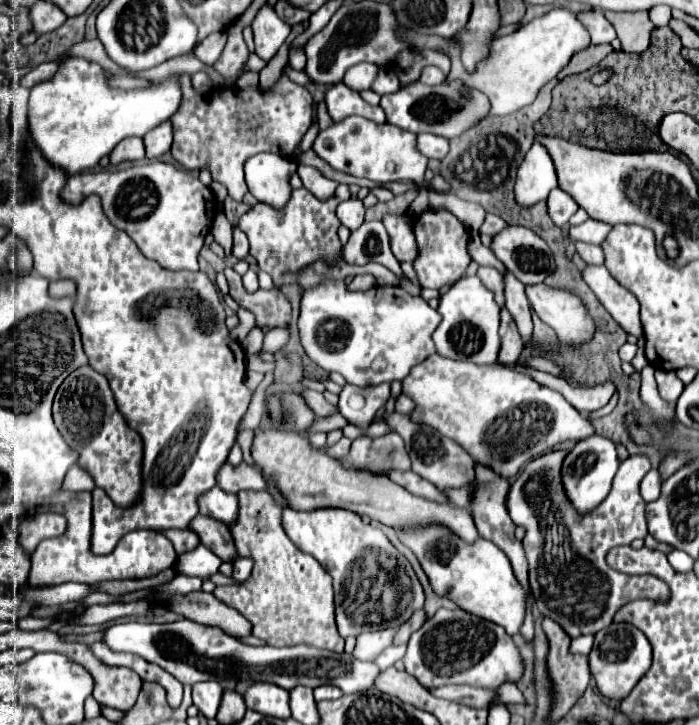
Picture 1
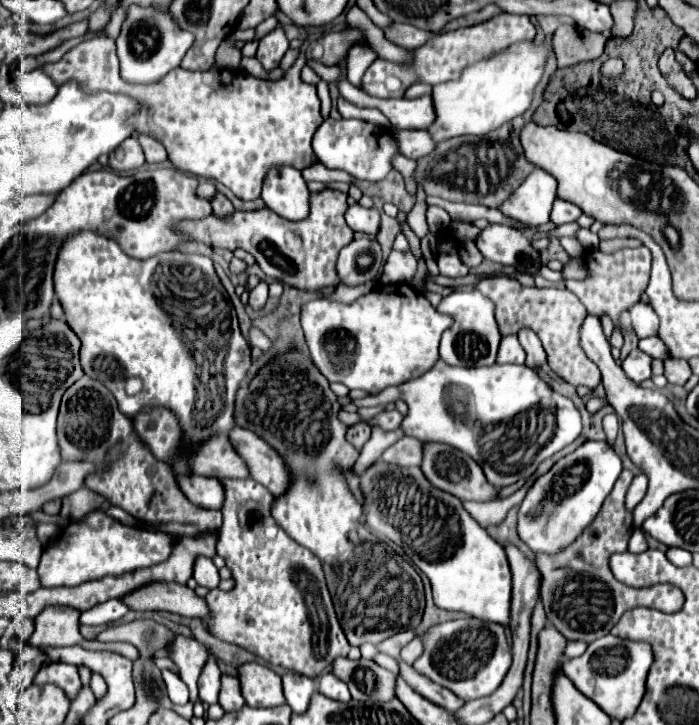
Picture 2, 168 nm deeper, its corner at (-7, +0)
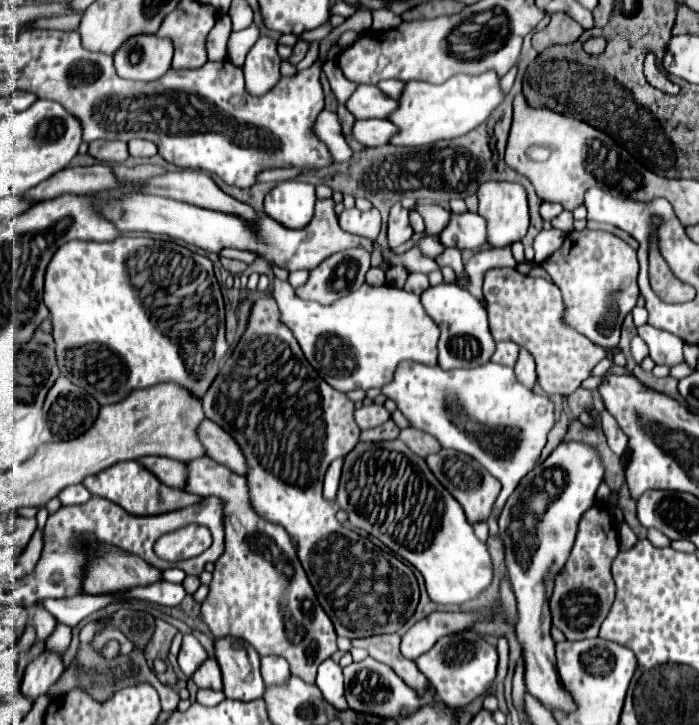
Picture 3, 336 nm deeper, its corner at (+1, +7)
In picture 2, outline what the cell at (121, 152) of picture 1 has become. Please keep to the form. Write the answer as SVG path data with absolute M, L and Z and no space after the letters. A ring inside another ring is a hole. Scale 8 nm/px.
M130 136L128 140L124 140L124 144L120 144L120 148L110 152L110 156L108 156L108 166L116 172L140 168L144 162L146 162L144 152L142 152L136 136Z

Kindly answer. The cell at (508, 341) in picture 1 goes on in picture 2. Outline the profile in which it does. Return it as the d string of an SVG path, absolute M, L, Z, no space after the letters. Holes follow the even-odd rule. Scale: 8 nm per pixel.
M504 336L498 350L498 364L524 364L526 352L522 350L516 336Z

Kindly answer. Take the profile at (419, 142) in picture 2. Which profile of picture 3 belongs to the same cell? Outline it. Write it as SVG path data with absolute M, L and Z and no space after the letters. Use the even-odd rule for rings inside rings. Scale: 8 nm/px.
M366 119L356 121L352 133L366 147L380 147L390 143L390 139L398 133L398 127L388 119Z

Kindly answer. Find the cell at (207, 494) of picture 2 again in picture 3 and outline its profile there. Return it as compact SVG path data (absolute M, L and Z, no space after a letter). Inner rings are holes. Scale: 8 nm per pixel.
M142 457L140 463L146 469L152 469L152 473L168 487L184 489L188 483L188 469L180 461L172 461L168 457Z

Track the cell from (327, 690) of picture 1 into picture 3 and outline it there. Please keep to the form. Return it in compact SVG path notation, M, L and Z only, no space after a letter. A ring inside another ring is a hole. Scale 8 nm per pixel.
M326 659L320 667L318 667L318 677L316 677L316 685L320 687L324 699L340 709L346 709L346 699L344 699L344 677L342 677L342 669L338 663L334 663L332 659Z

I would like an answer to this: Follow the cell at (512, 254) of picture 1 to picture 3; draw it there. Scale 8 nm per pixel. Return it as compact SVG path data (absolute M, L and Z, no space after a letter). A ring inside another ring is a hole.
M462 213L452 215L448 227L438 235L438 239L446 247L458 249L480 249L488 245L488 229L486 219L478 213Z

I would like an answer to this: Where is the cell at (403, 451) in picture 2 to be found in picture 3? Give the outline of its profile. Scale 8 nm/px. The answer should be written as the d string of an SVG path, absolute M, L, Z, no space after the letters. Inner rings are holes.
M412 427L402 429L400 435L398 435L398 439L404 441L404 443L406 443L416 455L420 455L420 457L426 457L428 453L436 453L436 449L442 449L440 443L438 443L434 437L430 437L430 435L424 433L424 431L412 429Z

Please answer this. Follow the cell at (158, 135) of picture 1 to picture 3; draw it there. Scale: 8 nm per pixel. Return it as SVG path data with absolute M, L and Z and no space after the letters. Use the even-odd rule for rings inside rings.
M132 139L128 141L128 149L132 157L152 157L156 155L156 145L146 139Z

